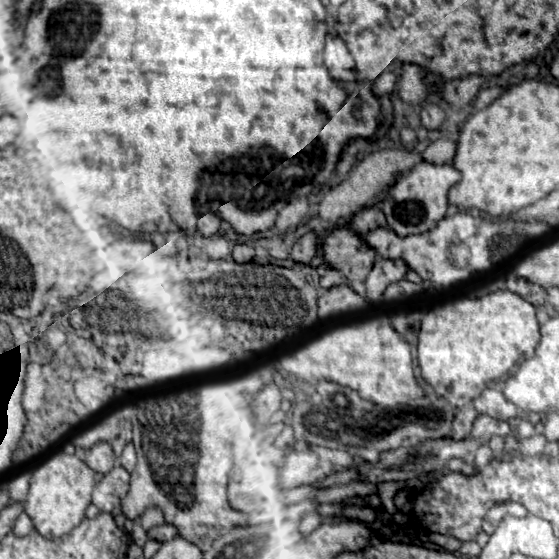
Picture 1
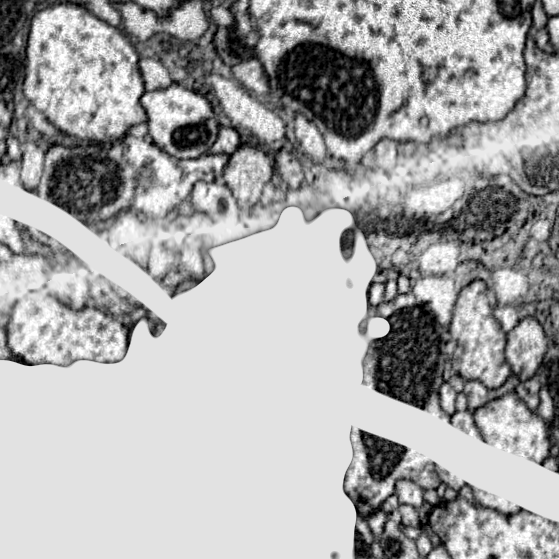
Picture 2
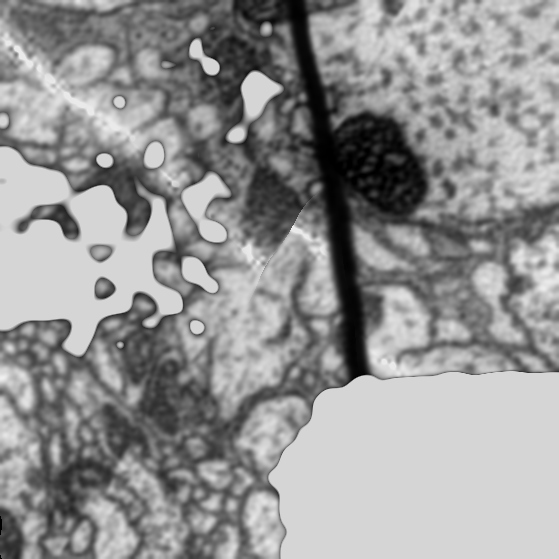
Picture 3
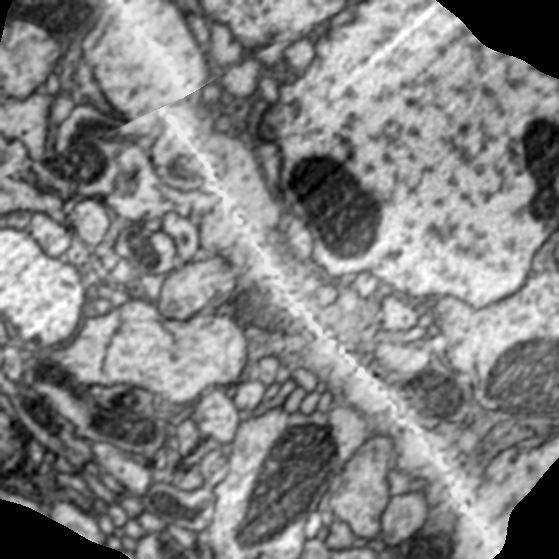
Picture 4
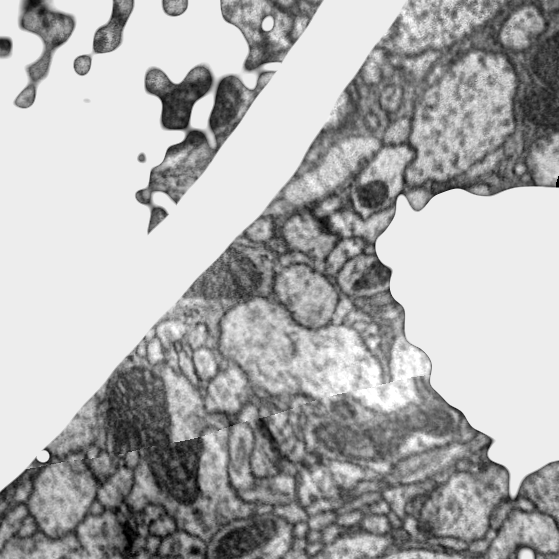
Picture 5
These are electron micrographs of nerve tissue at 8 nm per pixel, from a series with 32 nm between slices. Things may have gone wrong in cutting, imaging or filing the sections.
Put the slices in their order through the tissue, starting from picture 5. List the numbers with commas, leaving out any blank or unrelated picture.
5, 1, 4, 2, 3

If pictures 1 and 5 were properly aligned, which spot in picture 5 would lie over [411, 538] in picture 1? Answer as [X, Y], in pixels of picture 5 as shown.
[419, 542]

